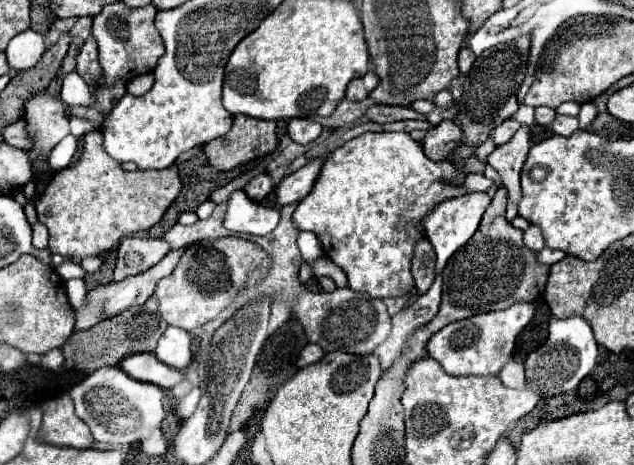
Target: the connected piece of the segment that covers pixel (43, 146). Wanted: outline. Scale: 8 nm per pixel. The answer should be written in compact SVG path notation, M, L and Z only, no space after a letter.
M49 92L35 94L27 100L23 118L33 140L33 148L29 150L29 156L33 160L45 158L53 150L53 146L69 134L67 106Z

